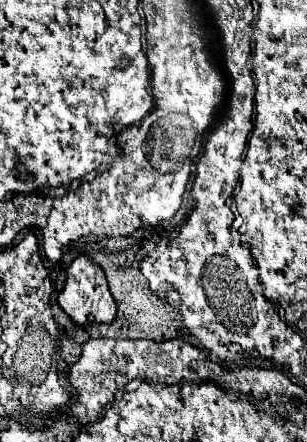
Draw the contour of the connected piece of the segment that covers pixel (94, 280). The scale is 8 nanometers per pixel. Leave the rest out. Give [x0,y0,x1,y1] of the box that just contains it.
[57,256,117,324]

